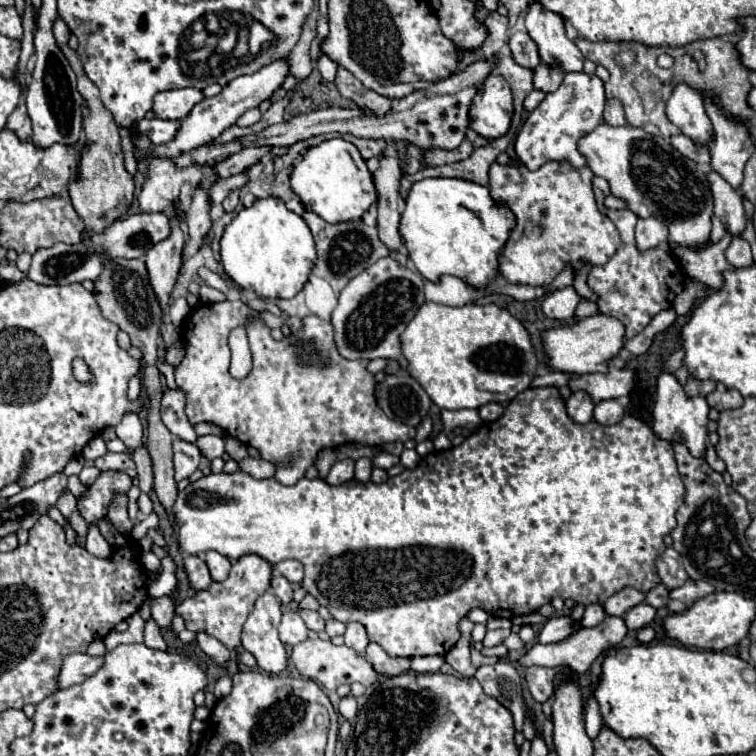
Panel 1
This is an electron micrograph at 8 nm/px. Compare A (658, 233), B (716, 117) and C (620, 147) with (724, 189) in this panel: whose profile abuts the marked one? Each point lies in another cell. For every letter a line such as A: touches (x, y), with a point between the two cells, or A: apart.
A: apart
B: touches (725, 180)
C: touches (711, 193)

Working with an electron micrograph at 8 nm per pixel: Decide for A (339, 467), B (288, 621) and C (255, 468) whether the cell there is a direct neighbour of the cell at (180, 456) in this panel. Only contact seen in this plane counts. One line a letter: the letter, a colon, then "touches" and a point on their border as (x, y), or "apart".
A: apart
B: apart
C: apart

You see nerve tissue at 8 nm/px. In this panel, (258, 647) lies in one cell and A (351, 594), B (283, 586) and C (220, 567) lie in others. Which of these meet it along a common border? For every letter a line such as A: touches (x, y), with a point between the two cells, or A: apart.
A: apart
B: touches (277, 598)
C: apart

